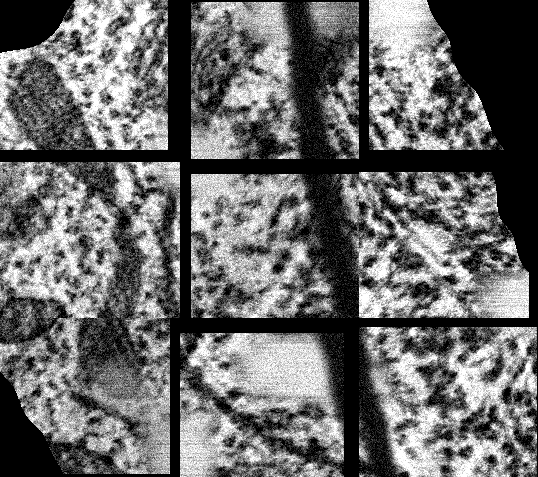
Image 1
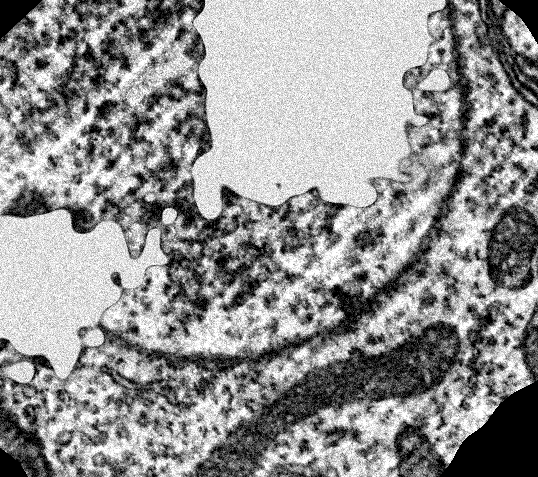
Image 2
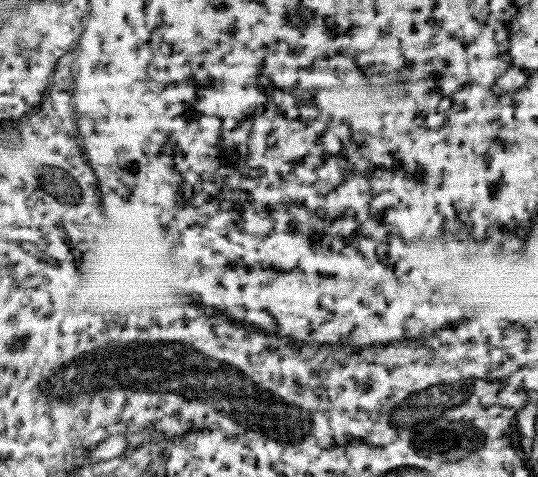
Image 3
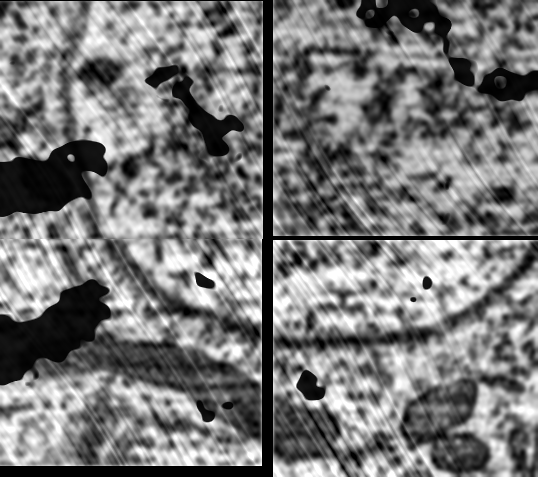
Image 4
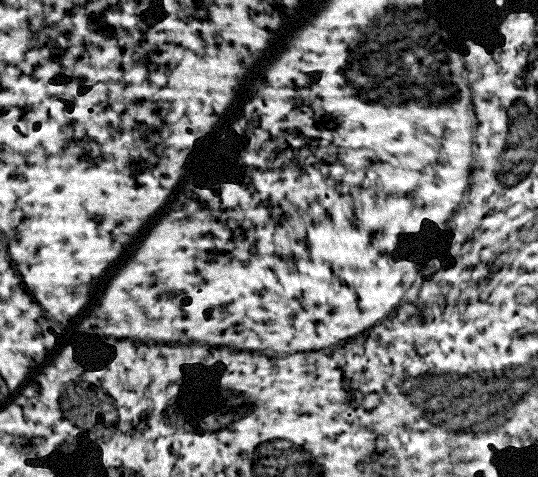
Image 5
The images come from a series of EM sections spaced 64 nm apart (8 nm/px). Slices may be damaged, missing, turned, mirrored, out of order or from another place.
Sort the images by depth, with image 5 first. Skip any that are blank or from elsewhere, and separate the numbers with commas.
5, 1, 2, 4, 3

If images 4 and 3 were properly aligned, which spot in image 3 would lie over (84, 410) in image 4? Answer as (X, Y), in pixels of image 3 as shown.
(76, 454)

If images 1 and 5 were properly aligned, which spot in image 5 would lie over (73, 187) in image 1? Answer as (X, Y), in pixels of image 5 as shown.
(400, 404)

